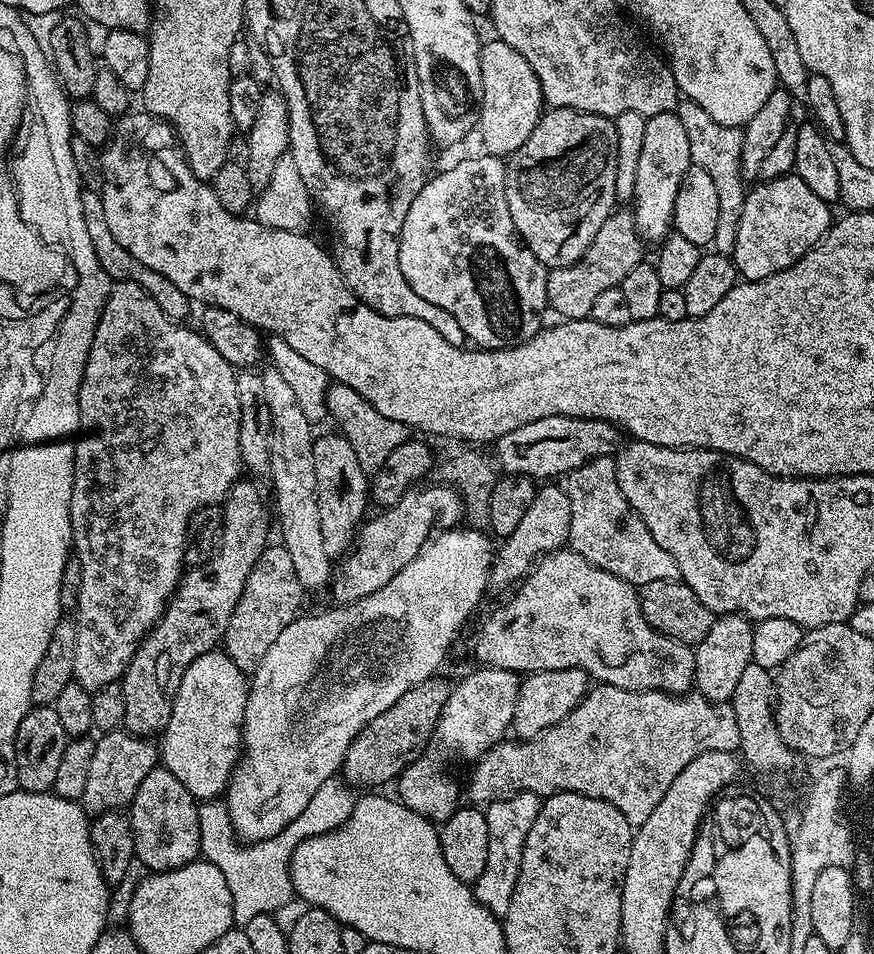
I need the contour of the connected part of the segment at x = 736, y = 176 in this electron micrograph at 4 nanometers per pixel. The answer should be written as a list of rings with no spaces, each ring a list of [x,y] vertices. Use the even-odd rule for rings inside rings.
[[[684,98],[676,106],[676,117],[686,130],[686,138],[690,138],[690,158],[693,164],[702,166],[706,174],[714,182],[718,193],[718,223],[714,230],[711,247],[715,251],[730,254],[738,242],[738,222],[742,222],[742,206],[746,195],[746,182],[742,178],[742,134],[743,128],[722,126],[722,122],[714,122],[698,102]]]

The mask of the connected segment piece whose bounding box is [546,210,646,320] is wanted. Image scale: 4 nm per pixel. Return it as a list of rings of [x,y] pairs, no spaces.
[[[614,210],[606,218],[606,222],[602,222],[602,230],[598,230],[598,234],[594,234],[594,242],[586,250],[586,254],[578,262],[574,262],[570,266],[565,268],[554,268],[549,271],[548,281],[546,282],[546,294],[548,295],[548,307],[554,313],[557,312],[557,317],[563,318],[564,320],[586,320],[591,317],[592,311],[594,310],[594,302],[598,299],[599,295],[605,290],[611,288],[619,288],[622,278],[626,278],[626,274],[630,274],[630,270],[634,270],[634,266],[638,266],[645,259],[644,247],[646,247],[645,241],[642,239],[640,231],[636,228],[636,217],[631,211],[620,212],[621,210]]]

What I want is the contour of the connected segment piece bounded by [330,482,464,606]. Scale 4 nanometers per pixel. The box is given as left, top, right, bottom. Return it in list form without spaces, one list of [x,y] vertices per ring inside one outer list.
[[[439,482],[433,485],[433,488],[412,488],[396,505],[385,507],[380,512],[381,516],[361,523],[350,551],[335,565],[331,575],[330,591],[337,605],[352,604],[382,590],[382,586],[402,570],[402,566],[409,564],[423,550],[437,527],[436,520],[443,516],[452,520],[460,516],[461,519],[464,504],[460,501],[460,493]]]

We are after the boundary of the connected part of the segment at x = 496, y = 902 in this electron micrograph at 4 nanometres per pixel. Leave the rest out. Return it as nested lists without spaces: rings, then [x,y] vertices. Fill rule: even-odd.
[[[519,792],[510,798],[502,798],[487,805],[484,817],[490,830],[490,850],[486,850],[486,870],[482,870],[482,878],[474,885],[476,900],[490,915],[502,918],[510,910],[510,902],[514,898],[514,886],[518,882],[518,870],[522,866],[522,850],[526,846],[526,834],[530,834],[530,826],[534,826],[534,818],[538,818],[541,797],[529,792]]]

